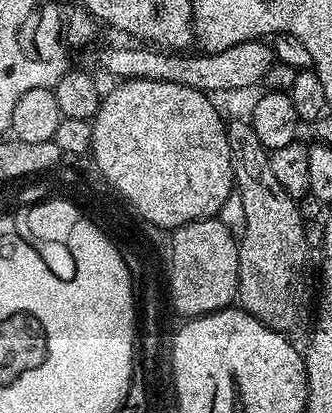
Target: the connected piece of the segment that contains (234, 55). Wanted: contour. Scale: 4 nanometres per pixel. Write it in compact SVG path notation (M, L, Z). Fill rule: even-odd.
M249 39L232 45L232 49L197 53L198 55L175 53L153 45L130 46L134 47L110 47L98 55L99 65L107 67L115 75L115 80L168 81L188 85L192 89L207 93L221 93L226 90L243 89L244 86L259 85L264 73L268 73L268 69L272 69L276 61L271 44L262 39Z

